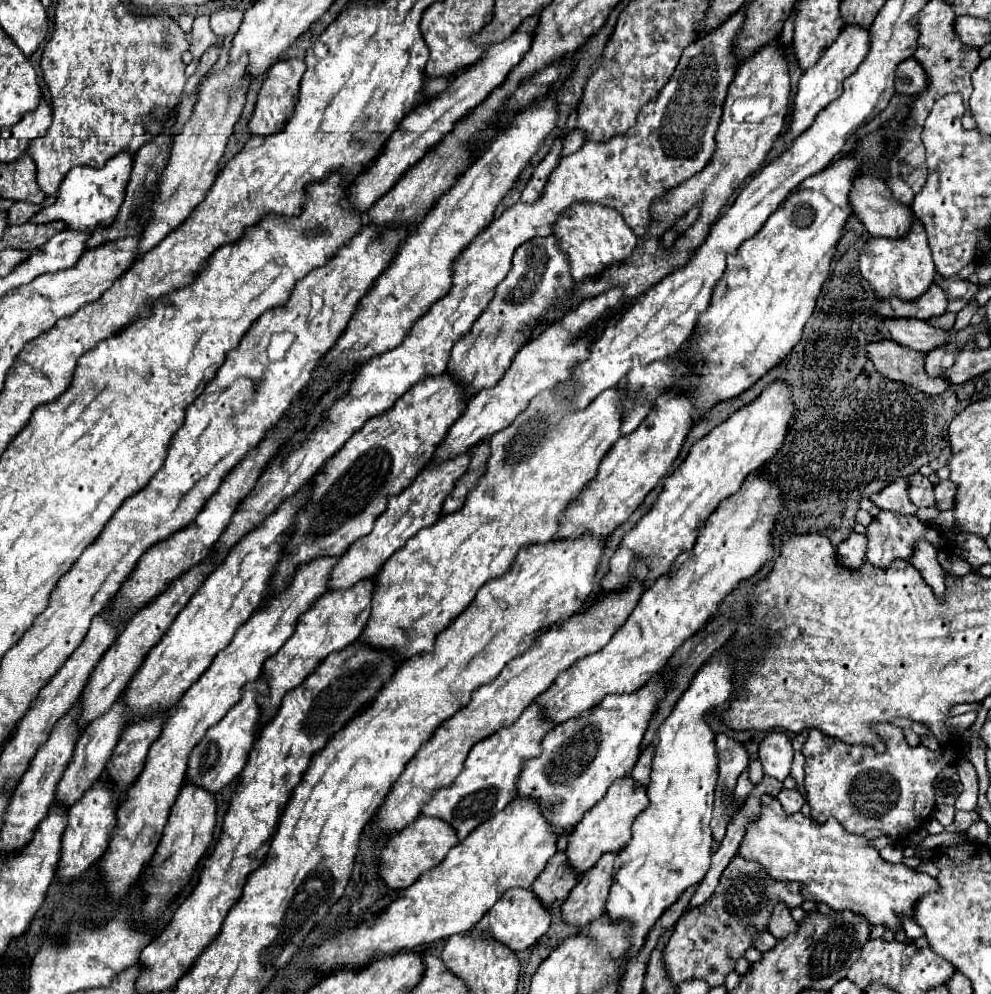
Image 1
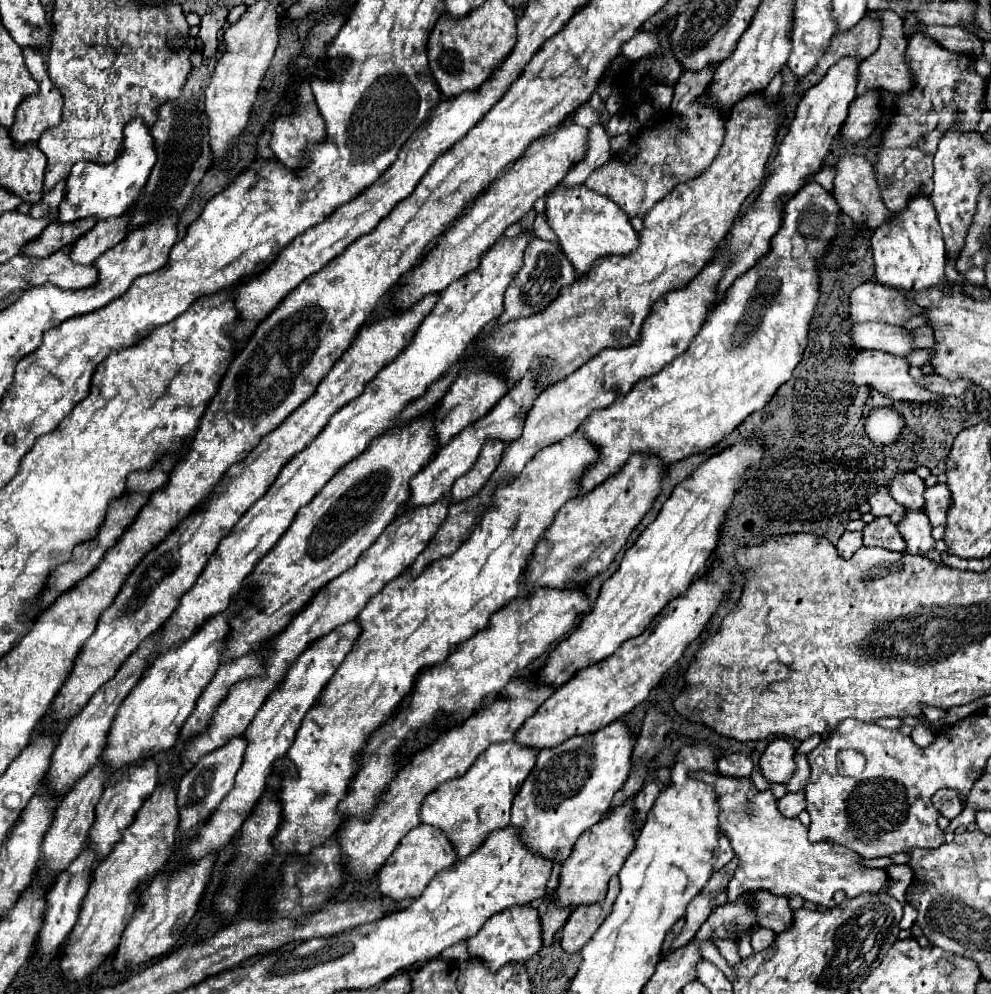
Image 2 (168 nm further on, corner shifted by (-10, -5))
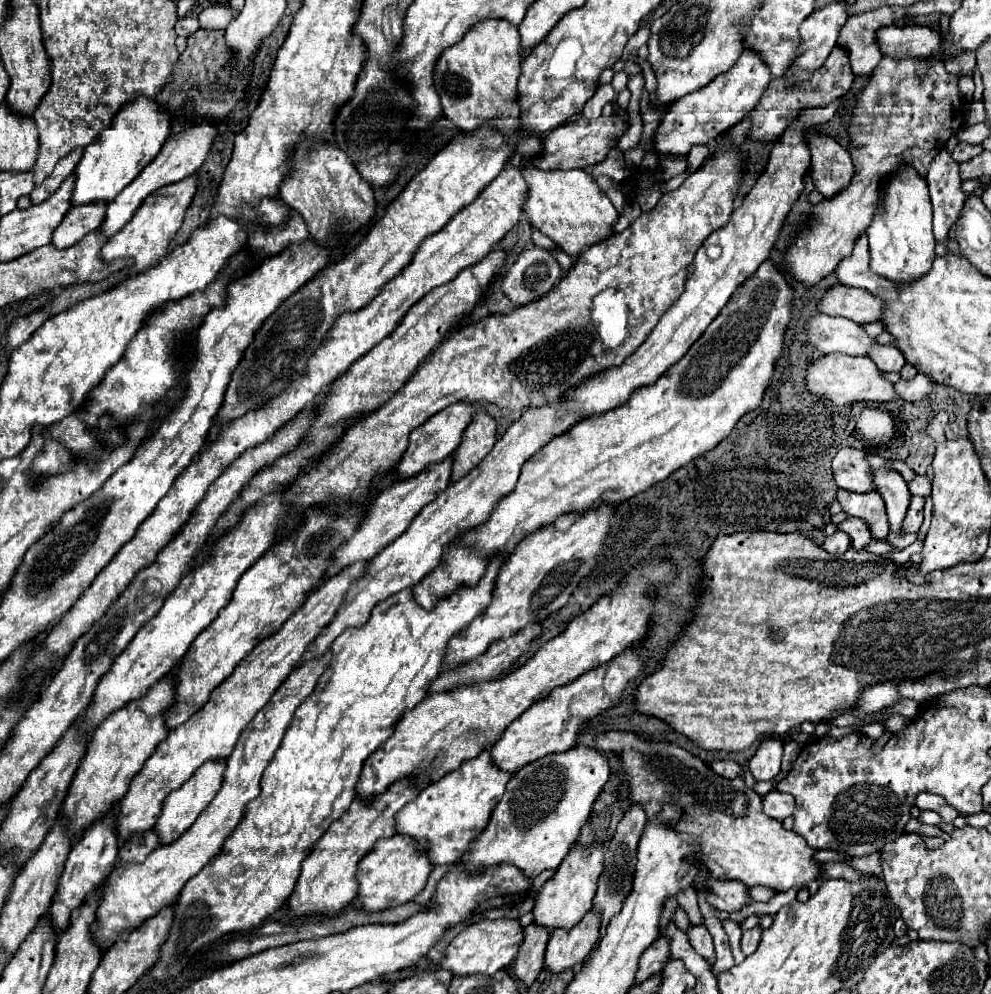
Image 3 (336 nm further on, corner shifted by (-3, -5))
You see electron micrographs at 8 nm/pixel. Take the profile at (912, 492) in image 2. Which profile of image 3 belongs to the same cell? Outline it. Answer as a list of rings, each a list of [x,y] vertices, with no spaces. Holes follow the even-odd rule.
[[[841,448],[833,458],[833,474],[839,488],[851,492],[875,492],[873,470],[867,462],[865,450]]]

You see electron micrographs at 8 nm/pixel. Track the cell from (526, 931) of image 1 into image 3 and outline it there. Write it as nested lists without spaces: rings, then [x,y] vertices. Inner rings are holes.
[[[499,918],[499,920],[481,920],[475,924],[469,924],[463,928],[463,932],[449,944],[445,950],[445,958],[441,962],[441,968],[451,970],[453,974],[495,974],[497,970],[503,970],[509,966],[515,956],[519,954],[523,942],[523,926],[515,918]]]

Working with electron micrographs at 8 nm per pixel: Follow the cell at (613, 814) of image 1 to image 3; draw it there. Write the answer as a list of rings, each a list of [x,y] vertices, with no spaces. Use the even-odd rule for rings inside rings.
[[[573,846],[569,854],[563,858],[559,864],[555,876],[547,880],[541,888],[541,892],[535,898],[535,924],[545,926],[545,928],[571,928],[575,926],[585,912],[591,910],[593,898],[597,892],[597,880],[603,872],[603,860],[605,860],[605,848],[593,846],[593,848],[579,848]]]

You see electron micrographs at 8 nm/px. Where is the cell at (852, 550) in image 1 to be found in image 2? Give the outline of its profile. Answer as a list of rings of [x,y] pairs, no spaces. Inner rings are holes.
[[[844,532],[836,544],[836,550],[842,558],[850,558],[862,546],[862,532]]]

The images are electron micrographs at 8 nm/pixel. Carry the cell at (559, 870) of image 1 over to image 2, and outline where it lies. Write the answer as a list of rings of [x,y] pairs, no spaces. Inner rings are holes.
[[[550,896],[546,902],[540,904],[538,916],[540,916],[540,924],[542,924],[542,942],[544,942],[544,948],[548,948],[552,944],[556,932],[568,920],[570,910],[558,908],[558,904],[554,902],[554,896]]]

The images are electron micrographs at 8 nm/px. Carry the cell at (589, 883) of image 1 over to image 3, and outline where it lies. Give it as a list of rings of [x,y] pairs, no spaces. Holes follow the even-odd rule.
[[[589,910],[569,930],[555,928],[547,944],[545,966],[551,972],[561,972],[573,968],[575,964],[581,964],[581,960],[585,960],[585,956],[589,956],[589,952],[597,944],[599,928],[601,928],[601,914],[593,910]]]

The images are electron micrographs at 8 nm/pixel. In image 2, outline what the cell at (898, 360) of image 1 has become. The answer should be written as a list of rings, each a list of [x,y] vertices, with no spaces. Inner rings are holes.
[[[858,352],[852,362],[852,382],[856,386],[868,386],[890,400],[908,402],[932,402],[938,394],[926,392],[916,386],[914,378],[908,374],[906,358],[892,356],[888,352]]]

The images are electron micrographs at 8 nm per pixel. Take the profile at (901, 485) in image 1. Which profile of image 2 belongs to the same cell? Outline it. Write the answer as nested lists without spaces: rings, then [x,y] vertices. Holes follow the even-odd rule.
[[[878,488],[872,496],[870,496],[870,512],[878,518],[878,516],[888,516],[894,524],[902,520],[904,516],[904,508],[900,508],[900,504],[896,504],[896,500],[892,500],[892,496],[888,494],[886,488]]]

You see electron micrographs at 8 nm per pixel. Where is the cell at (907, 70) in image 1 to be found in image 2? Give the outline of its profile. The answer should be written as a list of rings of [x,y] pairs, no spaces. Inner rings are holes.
[[[876,10],[876,20],[882,20],[884,28],[880,34],[880,48],[860,64],[858,72],[858,86],[856,86],[856,96],[862,96],[866,90],[872,88],[882,88],[892,94],[902,94],[912,88],[912,72],[908,64],[904,62],[904,52],[906,52],[906,38],[902,36],[902,18],[896,16],[894,12],[878,12]]]

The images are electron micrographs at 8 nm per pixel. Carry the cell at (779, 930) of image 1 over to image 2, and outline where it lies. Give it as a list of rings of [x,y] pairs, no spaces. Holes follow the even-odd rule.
[[[756,890],[748,894],[748,898],[752,900],[752,908],[756,912],[758,926],[770,928],[778,934],[792,924],[792,910],[788,906],[788,898],[774,896],[764,890]]]

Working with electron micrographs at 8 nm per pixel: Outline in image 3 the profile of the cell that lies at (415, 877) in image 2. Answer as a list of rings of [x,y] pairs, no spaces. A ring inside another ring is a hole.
[[[395,834],[391,838],[379,840],[373,850],[365,856],[357,880],[359,880],[359,898],[363,902],[365,910],[377,912],[385,908],[393,908],[397,904],[405,904],[413,900],[423,888],[433,870],[433,862],[429,856],[413,846],[413,840],[409,836]]]

